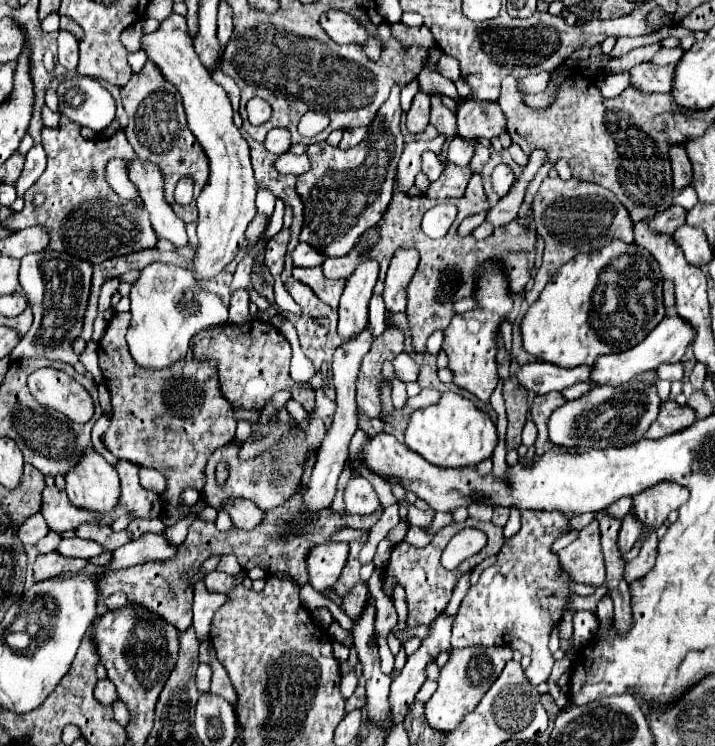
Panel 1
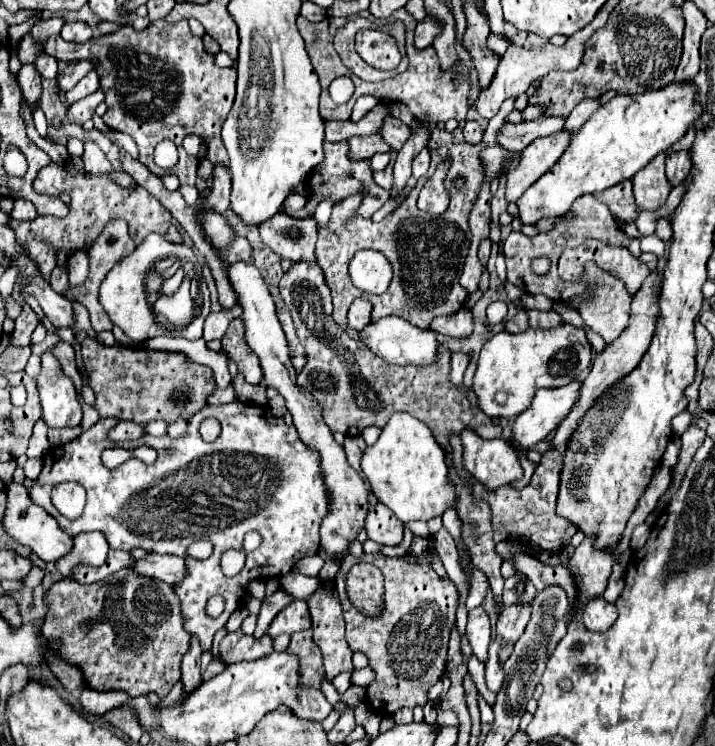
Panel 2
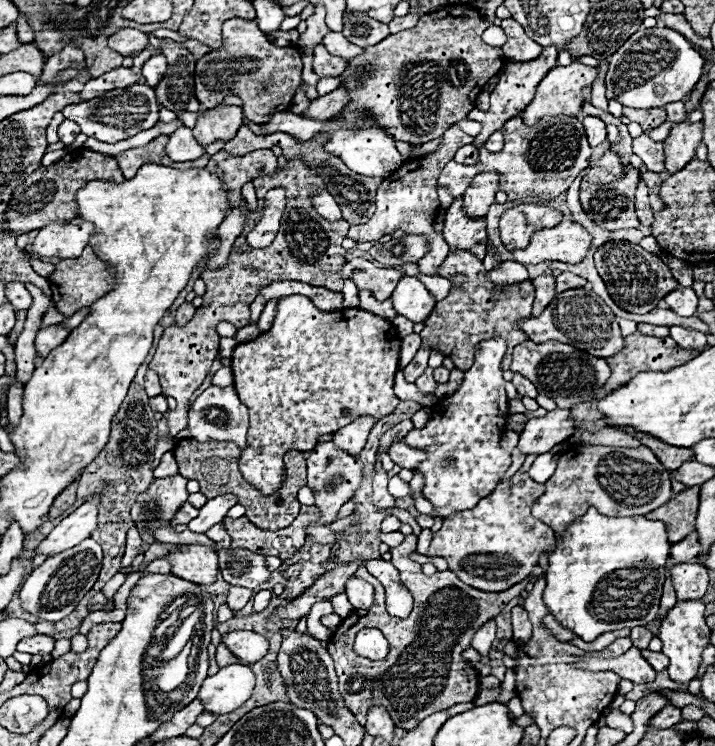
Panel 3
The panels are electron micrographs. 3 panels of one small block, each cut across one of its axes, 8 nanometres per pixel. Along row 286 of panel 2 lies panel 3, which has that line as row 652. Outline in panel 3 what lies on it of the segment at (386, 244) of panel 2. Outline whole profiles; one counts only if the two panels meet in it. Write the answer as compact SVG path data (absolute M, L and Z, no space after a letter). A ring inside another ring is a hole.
M410 534L400 546L392 548L392 564L398 572L404 572L404 582L414 596L412 614L402 620L390 616L374 616L374 610L370 610L344 634L334 634L328 642L328 652L334 658L338 674L338 690L346 706L362 726L366 722L366 710L372 704L384 704L398 728L412 730L414 726L402 722L412 718L420 722L426 716L446 710L454 704L472 702L478 694L480 680L478 670L462 660L462 652L470 648L474 632L486 620L498 616L506 602L520 596L528 584L526 580L522 580L520 584L504 592L488 594L462 584L450 570L424 576L420 564L410 560L410 554L414 552L414 540L416 536ZM362 628L382 630L382 634L390 642L390 652L384 660L366 662L366 658L358 656L352 650L354 638Z

